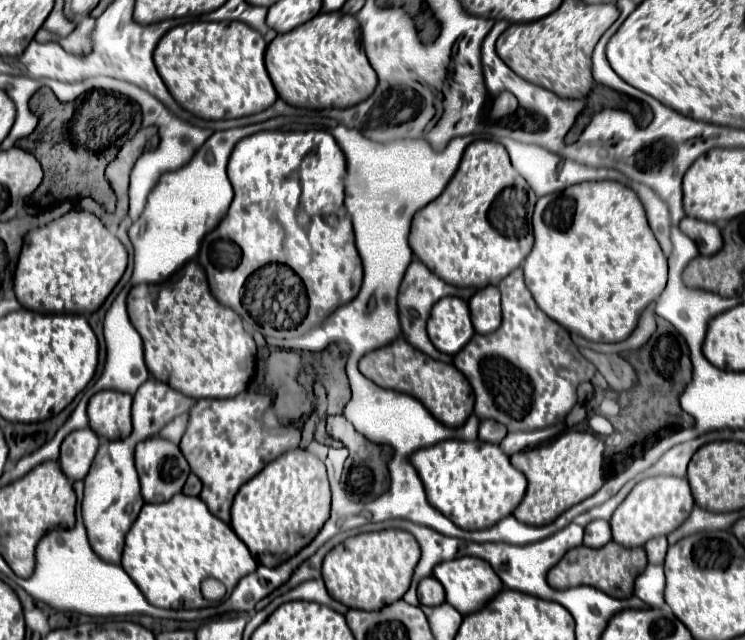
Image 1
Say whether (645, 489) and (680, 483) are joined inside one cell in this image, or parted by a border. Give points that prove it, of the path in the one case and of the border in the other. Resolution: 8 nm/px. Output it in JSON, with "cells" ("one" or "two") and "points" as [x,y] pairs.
{"cells":"one","points":[[663,488]]}

